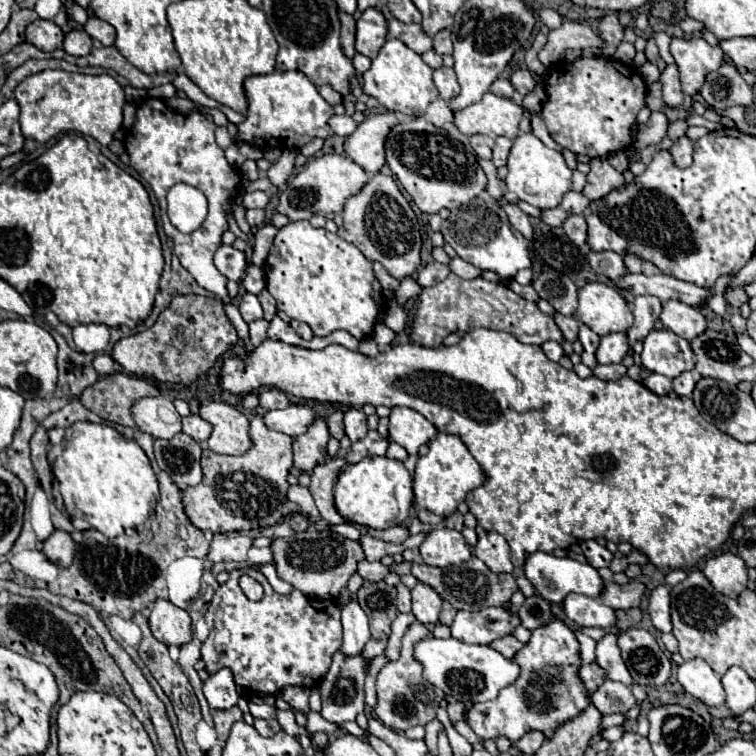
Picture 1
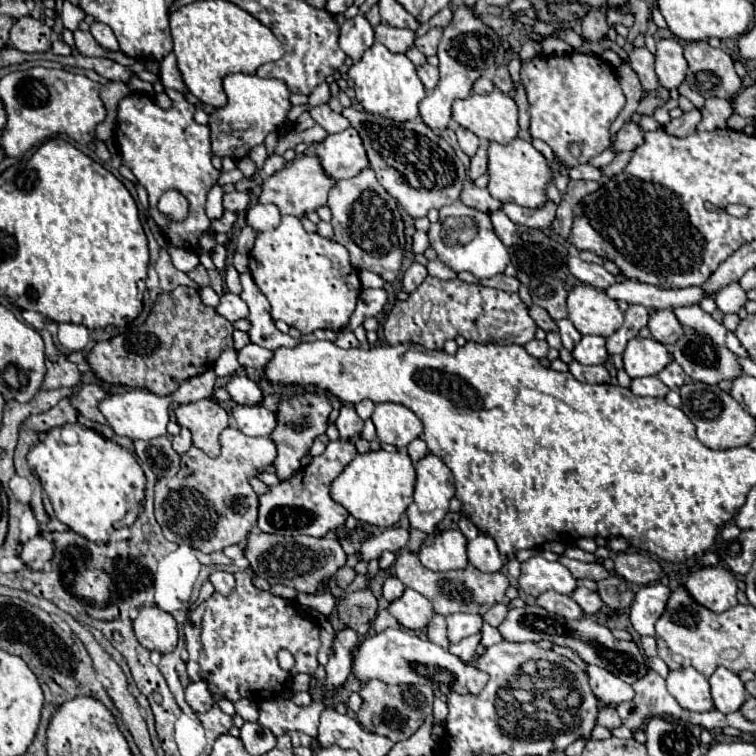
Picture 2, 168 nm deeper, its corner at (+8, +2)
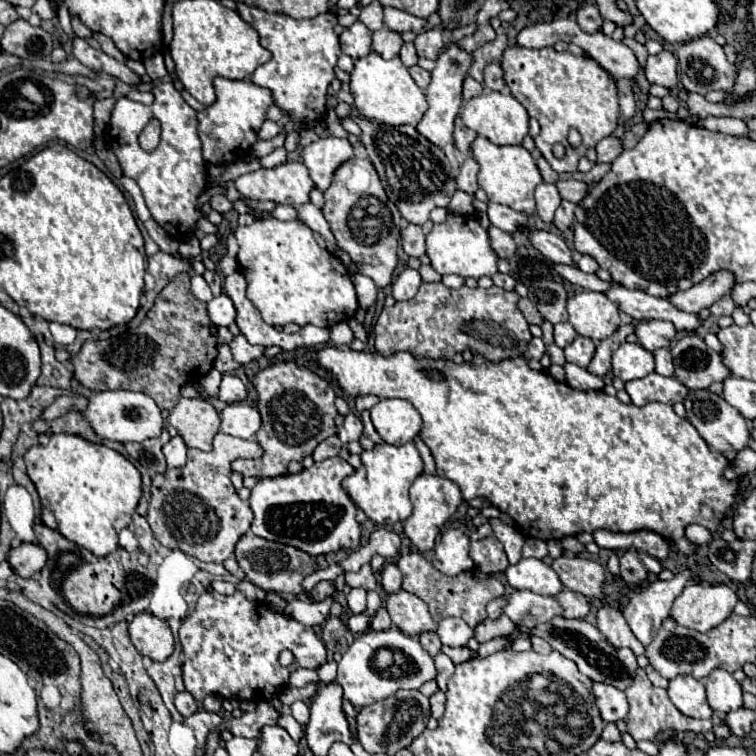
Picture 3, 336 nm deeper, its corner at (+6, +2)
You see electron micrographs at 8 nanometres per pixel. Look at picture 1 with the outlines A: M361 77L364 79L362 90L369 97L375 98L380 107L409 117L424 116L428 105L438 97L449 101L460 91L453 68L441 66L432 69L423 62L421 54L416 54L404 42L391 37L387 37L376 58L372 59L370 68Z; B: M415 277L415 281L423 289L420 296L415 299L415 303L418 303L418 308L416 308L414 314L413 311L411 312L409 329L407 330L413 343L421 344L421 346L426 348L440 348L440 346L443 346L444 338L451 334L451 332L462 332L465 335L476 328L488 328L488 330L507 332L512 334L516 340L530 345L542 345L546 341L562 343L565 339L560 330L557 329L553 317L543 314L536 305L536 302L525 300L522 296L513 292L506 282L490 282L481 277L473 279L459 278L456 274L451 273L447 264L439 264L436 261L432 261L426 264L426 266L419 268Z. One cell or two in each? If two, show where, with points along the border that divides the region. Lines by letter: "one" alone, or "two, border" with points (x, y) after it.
A: two, border (433, 69), (432, 81), (439, 96)
B: two, border (450, 273), (440, 281), (423, 288)

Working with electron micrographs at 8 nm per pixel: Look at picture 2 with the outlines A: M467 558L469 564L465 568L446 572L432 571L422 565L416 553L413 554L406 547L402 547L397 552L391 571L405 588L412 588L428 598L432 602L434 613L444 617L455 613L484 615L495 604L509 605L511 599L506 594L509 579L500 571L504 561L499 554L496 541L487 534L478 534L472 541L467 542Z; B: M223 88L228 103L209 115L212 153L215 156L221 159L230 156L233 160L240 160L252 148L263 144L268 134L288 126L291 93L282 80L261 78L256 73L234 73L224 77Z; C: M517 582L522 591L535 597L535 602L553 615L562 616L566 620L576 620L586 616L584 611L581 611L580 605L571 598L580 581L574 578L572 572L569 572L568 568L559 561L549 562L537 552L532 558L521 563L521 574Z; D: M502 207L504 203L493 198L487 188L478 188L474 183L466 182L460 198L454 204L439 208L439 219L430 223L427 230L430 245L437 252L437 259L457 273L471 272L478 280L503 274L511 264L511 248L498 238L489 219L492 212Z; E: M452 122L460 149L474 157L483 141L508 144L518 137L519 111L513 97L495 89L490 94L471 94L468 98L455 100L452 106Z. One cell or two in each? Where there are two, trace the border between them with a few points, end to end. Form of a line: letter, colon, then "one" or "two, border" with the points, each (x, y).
A: two, border (469, 563), (484, 572), (499, 571)
B: one
C: two, border (570, 595), (550, 589), (543, 591), (535, 597)
D: two, border (459, 199), (474, 207), (489, 214)
E: two, border (454, 124), (456, 123), (469, 129), (482, 141)

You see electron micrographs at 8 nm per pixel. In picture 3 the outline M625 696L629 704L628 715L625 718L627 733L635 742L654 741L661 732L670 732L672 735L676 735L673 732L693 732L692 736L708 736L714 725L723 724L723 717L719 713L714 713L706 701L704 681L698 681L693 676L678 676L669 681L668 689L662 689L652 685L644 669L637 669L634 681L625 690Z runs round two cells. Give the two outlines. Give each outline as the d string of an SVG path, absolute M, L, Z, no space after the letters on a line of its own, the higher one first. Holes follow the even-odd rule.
M637 669L634 681L625 690L625 696L629 704L628 715L625 718L627 733L634 738L635 742L642 740L654 741L661 732L670 732L672 735L676 735L673 732L693 732L692 736L708 736L714 725L723 724L723 717L719 713L714 713L710 719L684 716L670 701L667 689L653 686L644 669Z
M678 676L669 681L667 693L674 707L684 716L710 719L714 715L706 701L704 681L698 681L693 676Z

